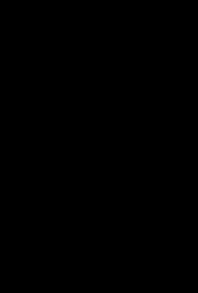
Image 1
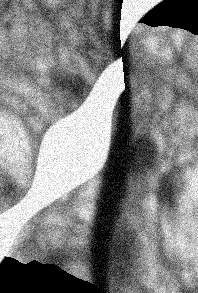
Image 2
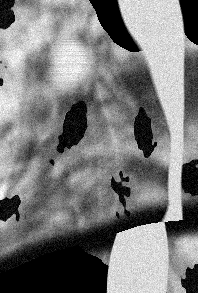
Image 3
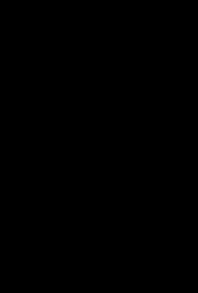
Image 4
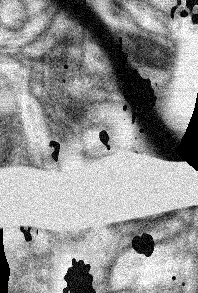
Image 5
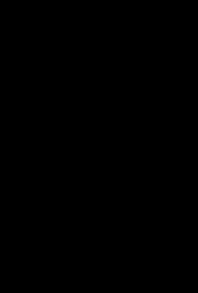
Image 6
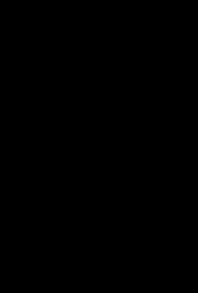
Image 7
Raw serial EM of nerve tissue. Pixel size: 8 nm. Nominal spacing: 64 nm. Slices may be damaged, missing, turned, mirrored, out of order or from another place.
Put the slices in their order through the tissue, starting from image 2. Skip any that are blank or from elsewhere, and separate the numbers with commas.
2, 3, 5

